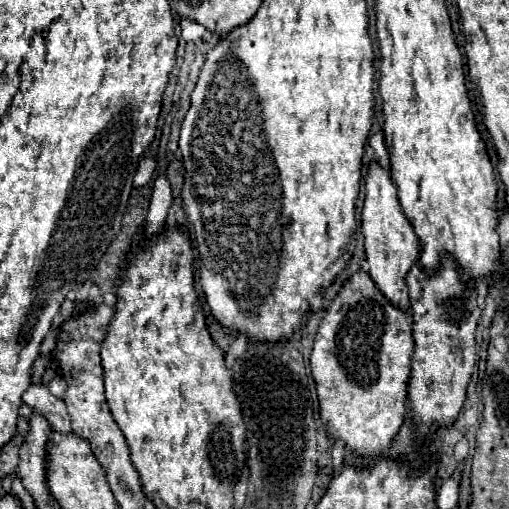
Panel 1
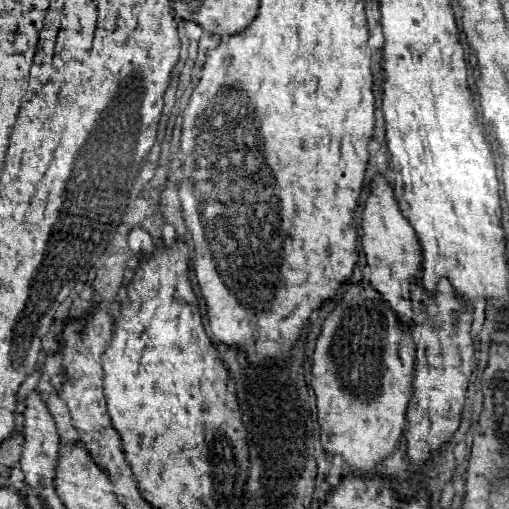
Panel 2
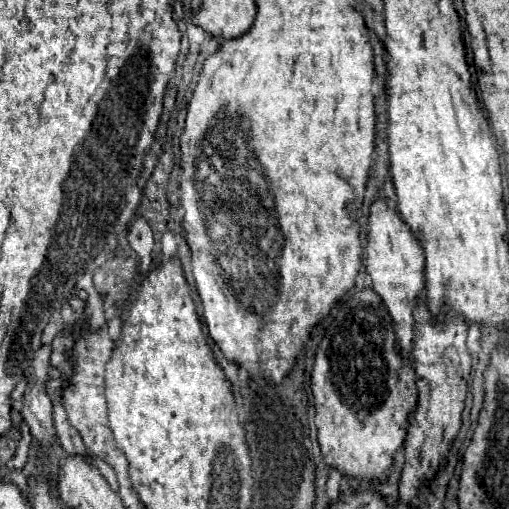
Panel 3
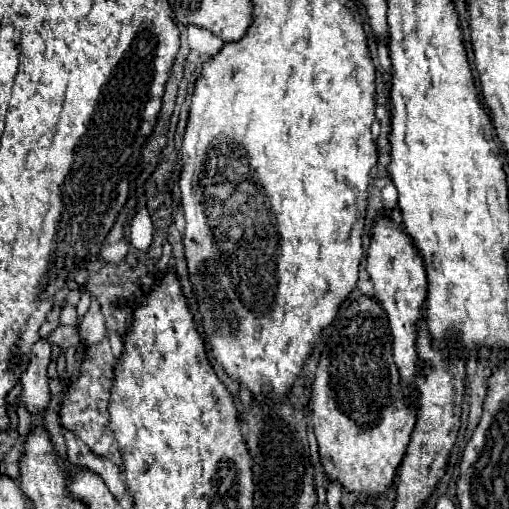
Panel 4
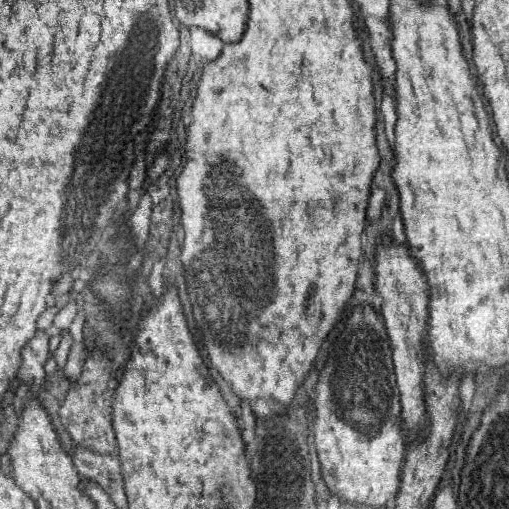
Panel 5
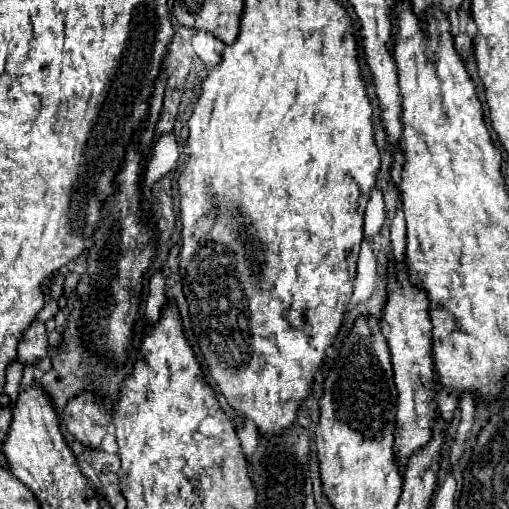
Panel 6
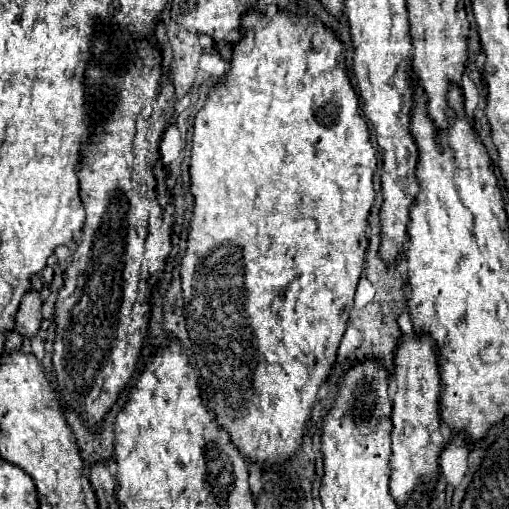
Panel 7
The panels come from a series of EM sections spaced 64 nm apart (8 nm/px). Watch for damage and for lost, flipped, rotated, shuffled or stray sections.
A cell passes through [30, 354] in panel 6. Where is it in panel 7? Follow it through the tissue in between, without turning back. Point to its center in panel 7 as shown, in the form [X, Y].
[28, 319]

